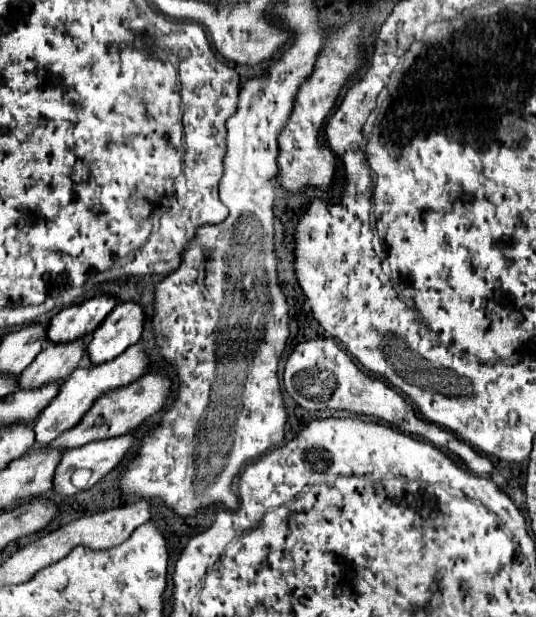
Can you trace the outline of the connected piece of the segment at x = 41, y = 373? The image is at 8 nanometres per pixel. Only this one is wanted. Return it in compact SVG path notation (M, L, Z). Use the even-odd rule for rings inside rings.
M74 339L66 343L52 343L38 353L38 357L20 375L20 389L34 389L48 381L66 381L68 375L82 365L86 357L86 341Z

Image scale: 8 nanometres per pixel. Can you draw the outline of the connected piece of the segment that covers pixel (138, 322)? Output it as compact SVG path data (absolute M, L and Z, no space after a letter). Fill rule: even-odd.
M118 303L104 323L94 331L94 337L88 345L90 361L94 365L106 363L120 355L126 347L138 343L144 331L144 321L146 313L140 303Z

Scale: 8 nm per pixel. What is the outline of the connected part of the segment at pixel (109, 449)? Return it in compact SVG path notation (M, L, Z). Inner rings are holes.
M136 431L120 435L116 439L102 439L88 443L88 447L76 447L76 451L66 451L54 475L54 491L62 495L74 495L78 487L72 483L72 473L76 469L90 469L92 477L86 487L92 487L96 481L106 477L112 469L120 465L126 453L136 443Z

